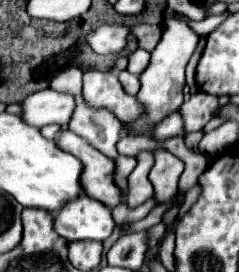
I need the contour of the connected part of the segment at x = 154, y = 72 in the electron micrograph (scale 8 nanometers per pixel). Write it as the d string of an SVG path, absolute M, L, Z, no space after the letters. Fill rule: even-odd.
M166 18L164 20L164 30L162 30L162 38L158 42L158 46L152 50L152 60L148 64L148 68L140 74L140 92L136 94L136 100L144 106L142 114L124 124L124 132L128 136L150 136L154 126L158 122L162 122L168 114L176 112L182 102L184 102L184 94L182 88L186 84L186 66L190 62L190 58L196 52L196 46L200 42L200 36L190 28L190 24L182 18Z

